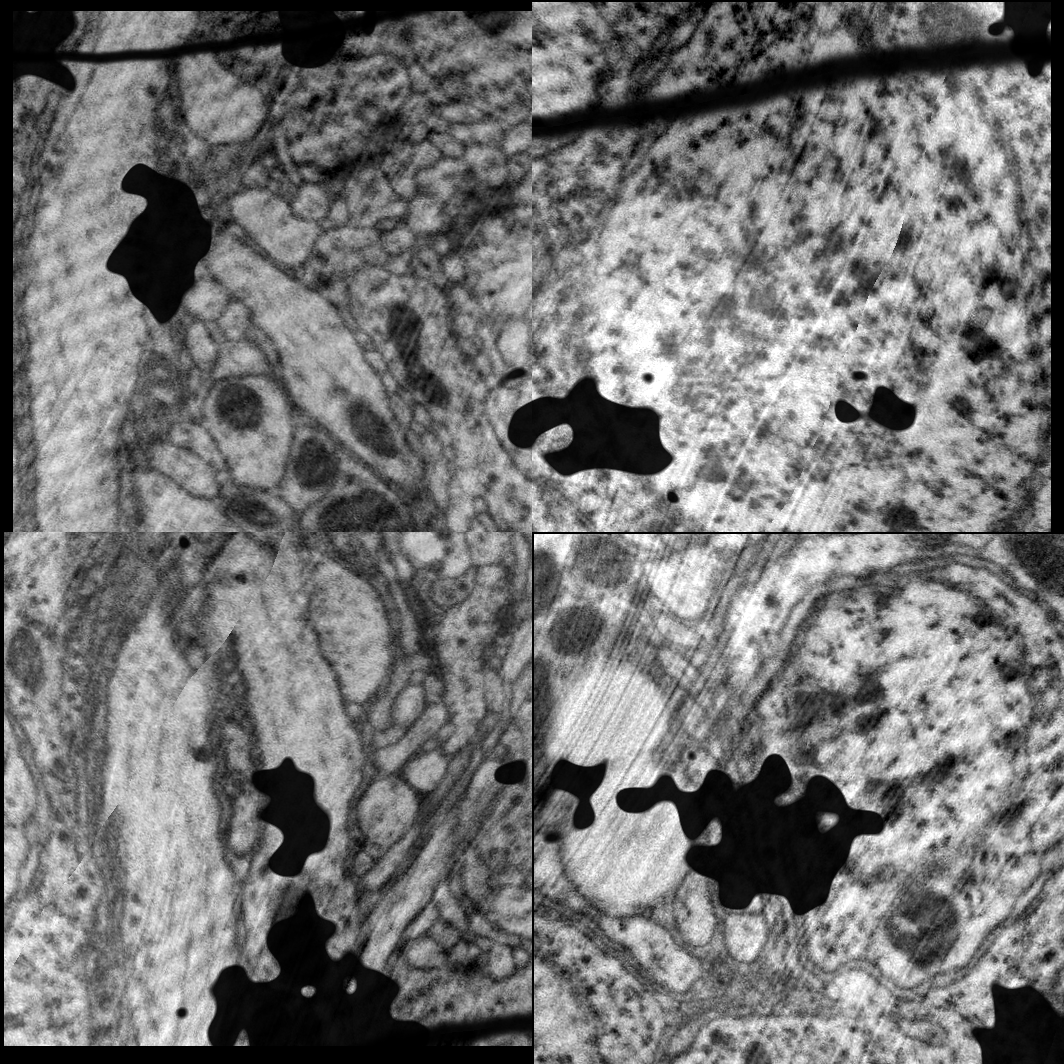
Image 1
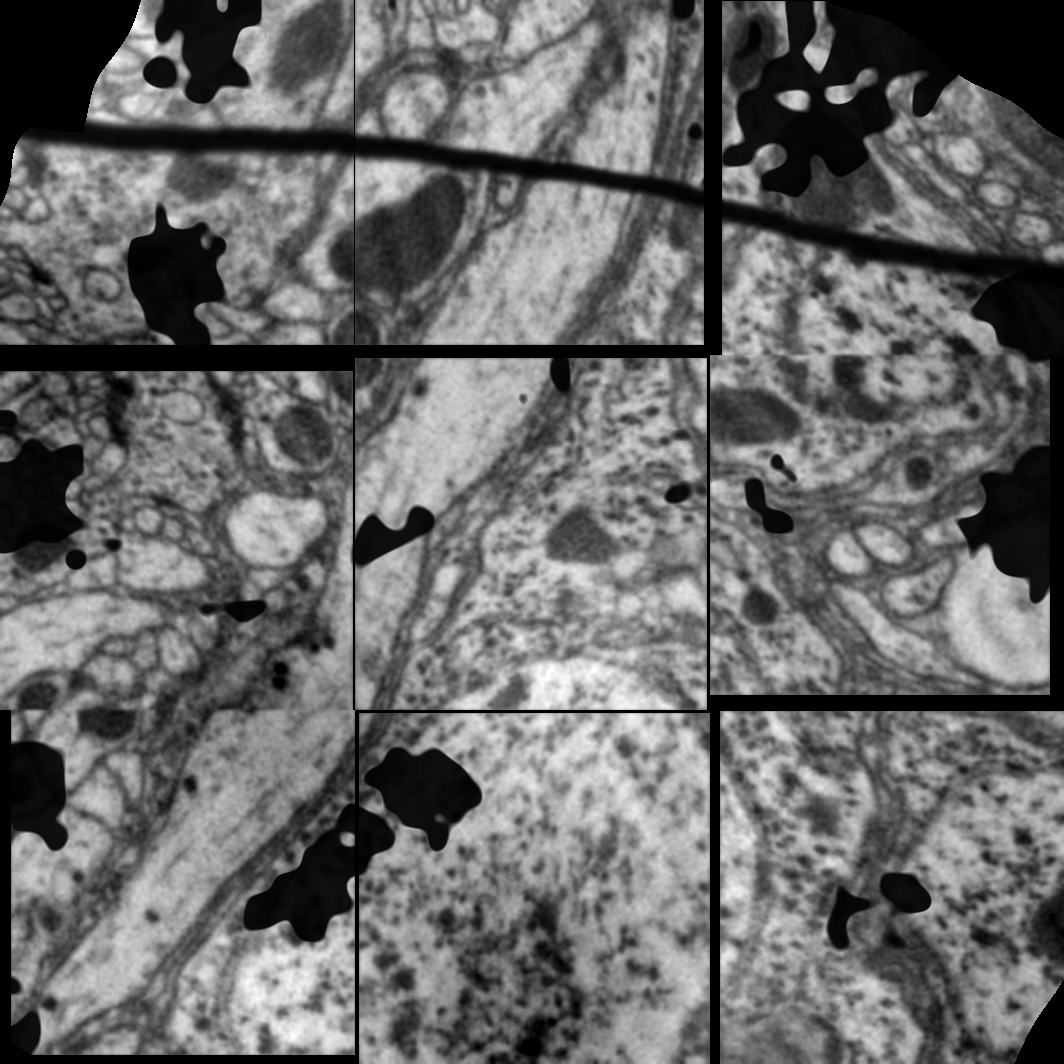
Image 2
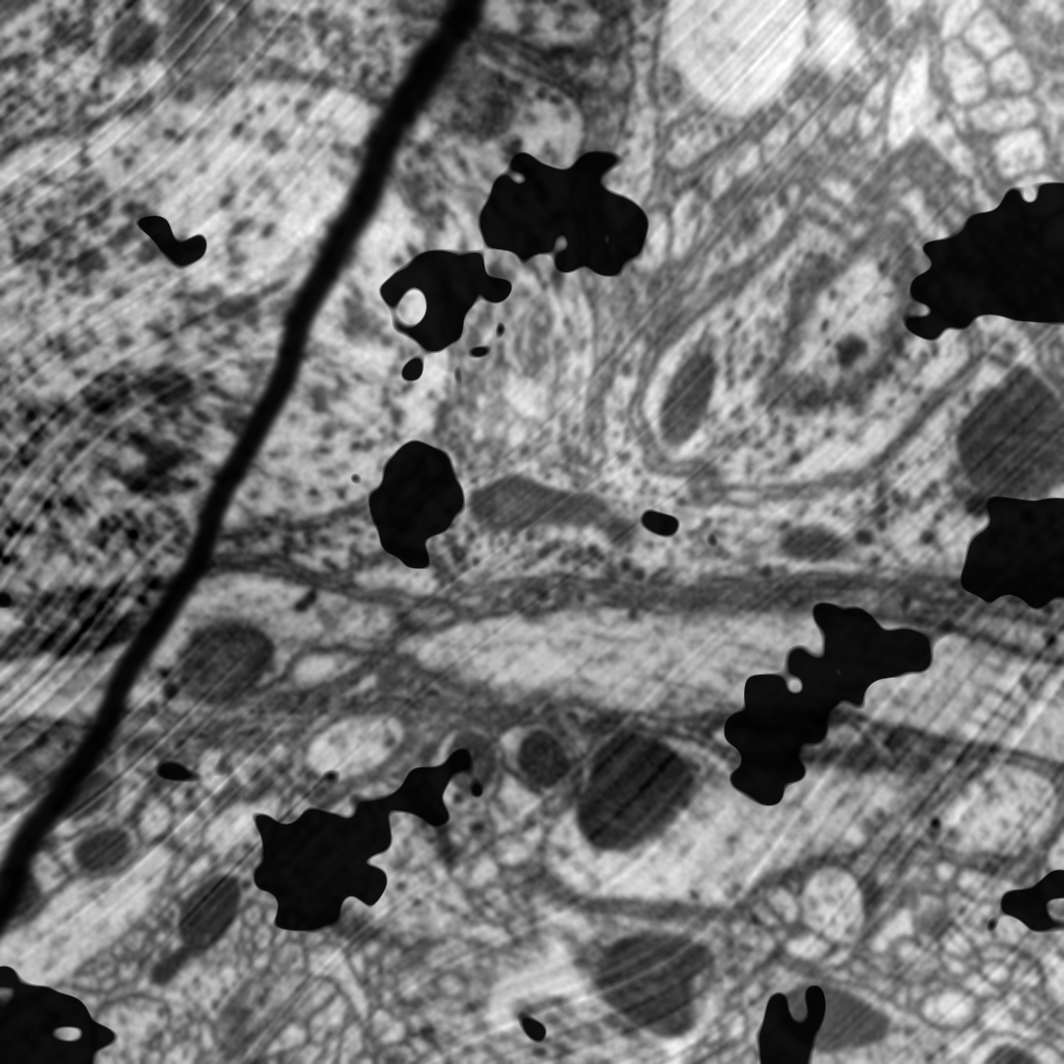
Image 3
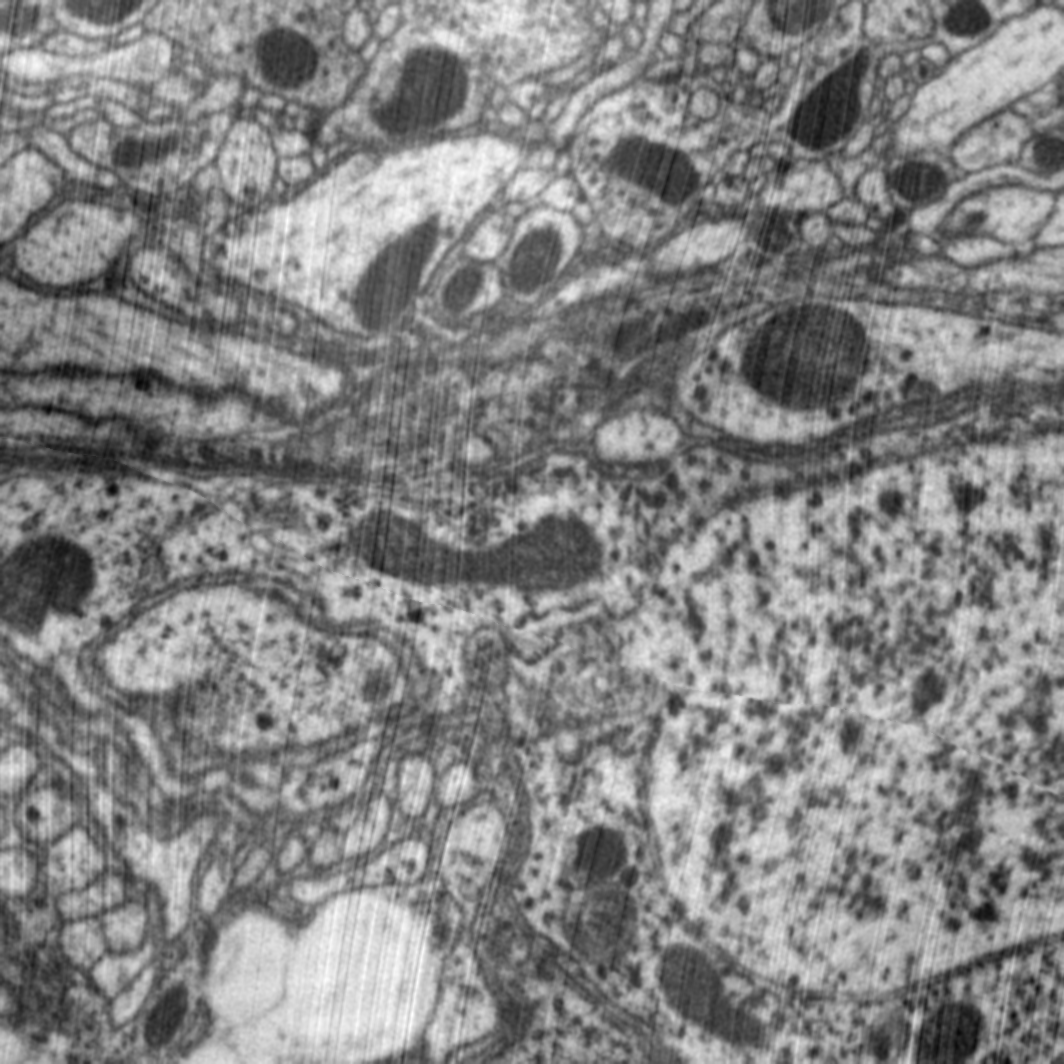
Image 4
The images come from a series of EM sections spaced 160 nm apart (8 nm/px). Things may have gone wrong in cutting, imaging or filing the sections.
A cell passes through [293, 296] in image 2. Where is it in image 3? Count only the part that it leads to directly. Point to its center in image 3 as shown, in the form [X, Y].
[508, 851]

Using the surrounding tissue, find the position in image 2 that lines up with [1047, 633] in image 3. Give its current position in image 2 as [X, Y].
[683, 41]

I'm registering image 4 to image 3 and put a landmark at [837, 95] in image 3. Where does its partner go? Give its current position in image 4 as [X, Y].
[249, 916]

